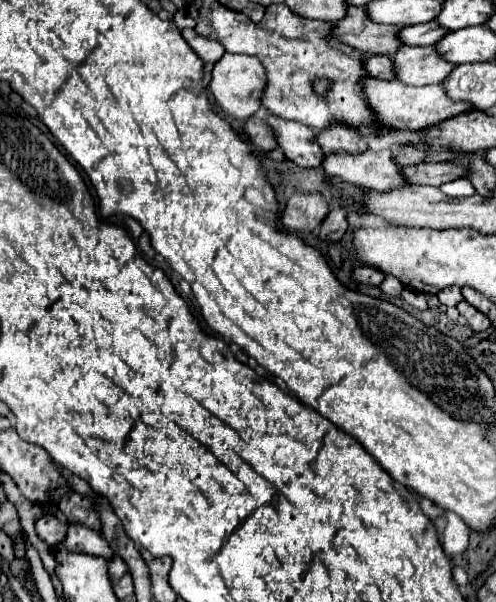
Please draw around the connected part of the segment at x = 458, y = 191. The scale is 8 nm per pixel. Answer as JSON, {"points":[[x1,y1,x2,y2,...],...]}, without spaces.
{"points":[[461,178,445,183,439,188,448,197,467,197,476,193,475,188,467,178]]}

